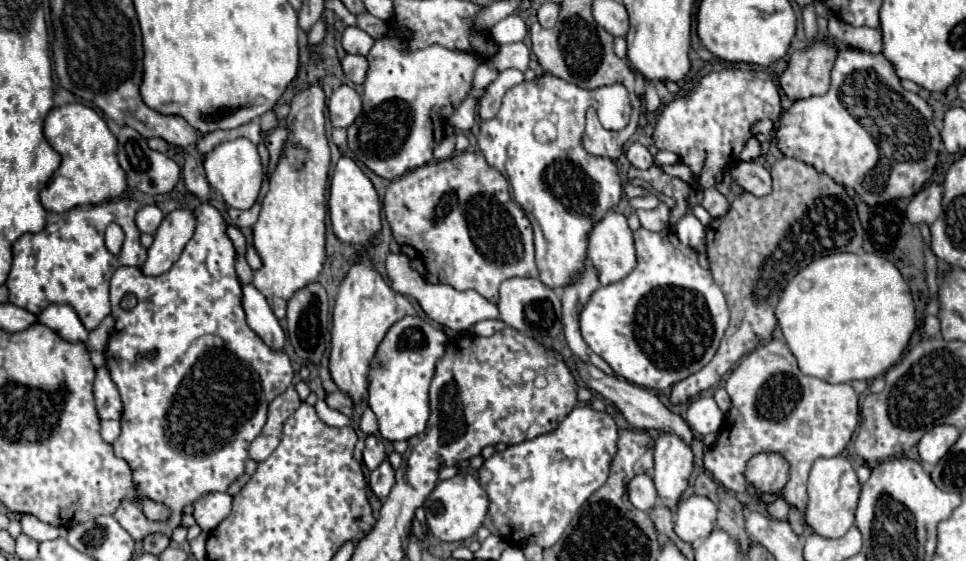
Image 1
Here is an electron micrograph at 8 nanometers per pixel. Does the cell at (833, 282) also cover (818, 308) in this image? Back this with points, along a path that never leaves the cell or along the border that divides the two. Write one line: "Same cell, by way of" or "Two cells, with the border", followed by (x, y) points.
Same cell, by way of (828, 296)

